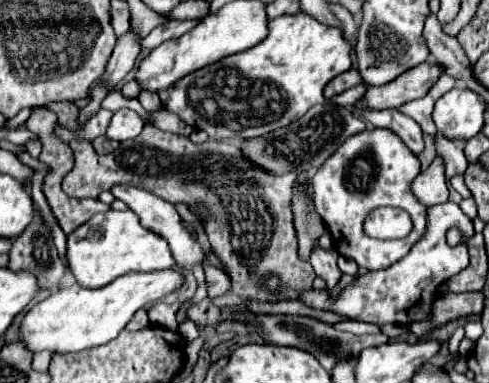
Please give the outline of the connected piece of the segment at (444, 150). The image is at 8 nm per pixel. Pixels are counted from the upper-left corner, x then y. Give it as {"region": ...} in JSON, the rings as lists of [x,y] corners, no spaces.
{"region":[[[435,135],[435,147],[437,147],[437,155],[443,159],[447,179],[451,179],[457,173],[465,173],[467,159],[463,155],[463,145],[461,143],[449,141],[443,135]]]}

